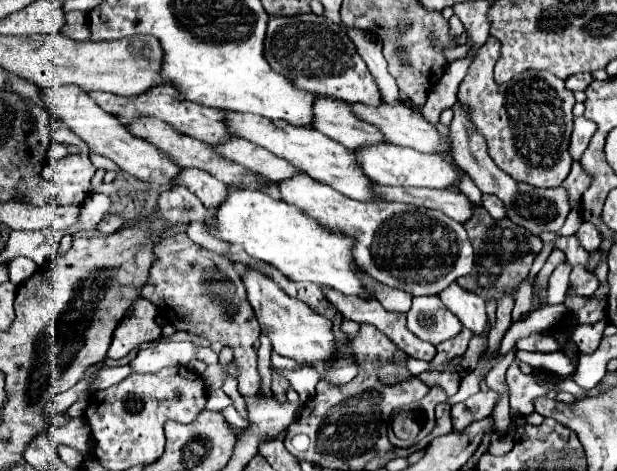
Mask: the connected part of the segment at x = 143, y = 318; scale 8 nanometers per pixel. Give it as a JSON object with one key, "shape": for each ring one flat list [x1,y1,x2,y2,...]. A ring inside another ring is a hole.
{"shape":[[138,298,132,314,128,314,126,320,122,320,122,324,118,324,118,328,114,330,112,344,106,352,106,358,118,360,144,342,160,340,162,330,154,320,156,316,158,316,158,308,154,308,152,302]]}

